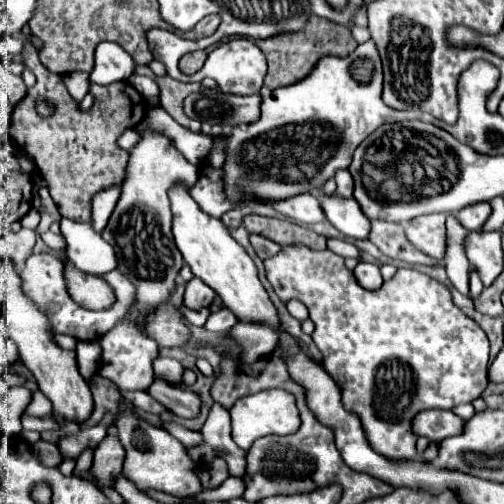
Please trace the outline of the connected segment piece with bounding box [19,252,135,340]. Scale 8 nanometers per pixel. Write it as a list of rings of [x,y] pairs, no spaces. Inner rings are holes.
[[[47,252],[29,256],[29,260],[25,262],[25,268],[21,270],[19,276],[23,282],[21,284],[23,292],[35,300],[35,306],[39,306],[39,310],[43,310],[43,314],[47,316],[47,320],[51,324],[51,332],[67,334],[67,336],[73,336],[75,340],[99,340],[103,334],[107,334],[115,326],[115,322],[127,312],[127,306],[133,302],[133,294],[135,294],[133,284],[117,270],[111,270],[107,274],[101,274],[99,278],[103,278],[113,288],[115,304],[107,310],[87,310],[87,308],[79,306],[67,292],[63,260],[59,260],[55,254],[47,254]]]

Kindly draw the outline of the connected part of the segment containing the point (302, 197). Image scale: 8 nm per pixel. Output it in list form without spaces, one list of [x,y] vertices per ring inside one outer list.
[[[299,194],[281,202],[269,202],[275,210],[285,214],[287,218],[293,218],[297,222],[305,224],[317,224],[325,220],[323,208],[319,206],[319,200],[313,194]]]

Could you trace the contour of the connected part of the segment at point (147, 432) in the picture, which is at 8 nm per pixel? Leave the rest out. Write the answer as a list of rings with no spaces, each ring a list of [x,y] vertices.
[[[127,398],[119,400],[119,418],[115,426],[119,430],[119,440],[127,452],[125,464],[123,464],[123,476],[135,482],[139,490],[153,488],[177,498],[183,498],[201,490],[201,484],[193,472],[195,462],[191,462],[191,458],[185,454],[183,444],[177,438],[173,438],[169,432],[155,428],[143,418],[139,418],[139,414],[135,412],[135,406]]]

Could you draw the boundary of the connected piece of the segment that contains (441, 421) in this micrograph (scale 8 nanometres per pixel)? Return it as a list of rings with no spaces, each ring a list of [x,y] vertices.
[[[423,410],[413,420],[413,432],[417,436],[427,436],[429,440],[437,442],[461,434],[463,426],[465,420],[451,410]]]

